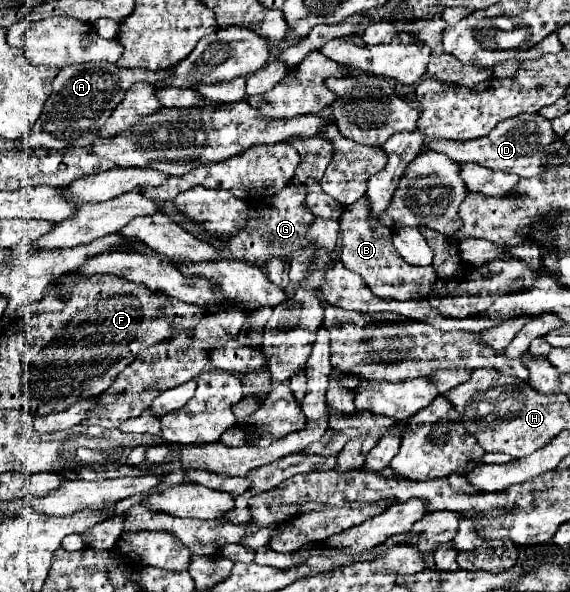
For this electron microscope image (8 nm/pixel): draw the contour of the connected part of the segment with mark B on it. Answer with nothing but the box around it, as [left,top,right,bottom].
[338,195,438,301]

